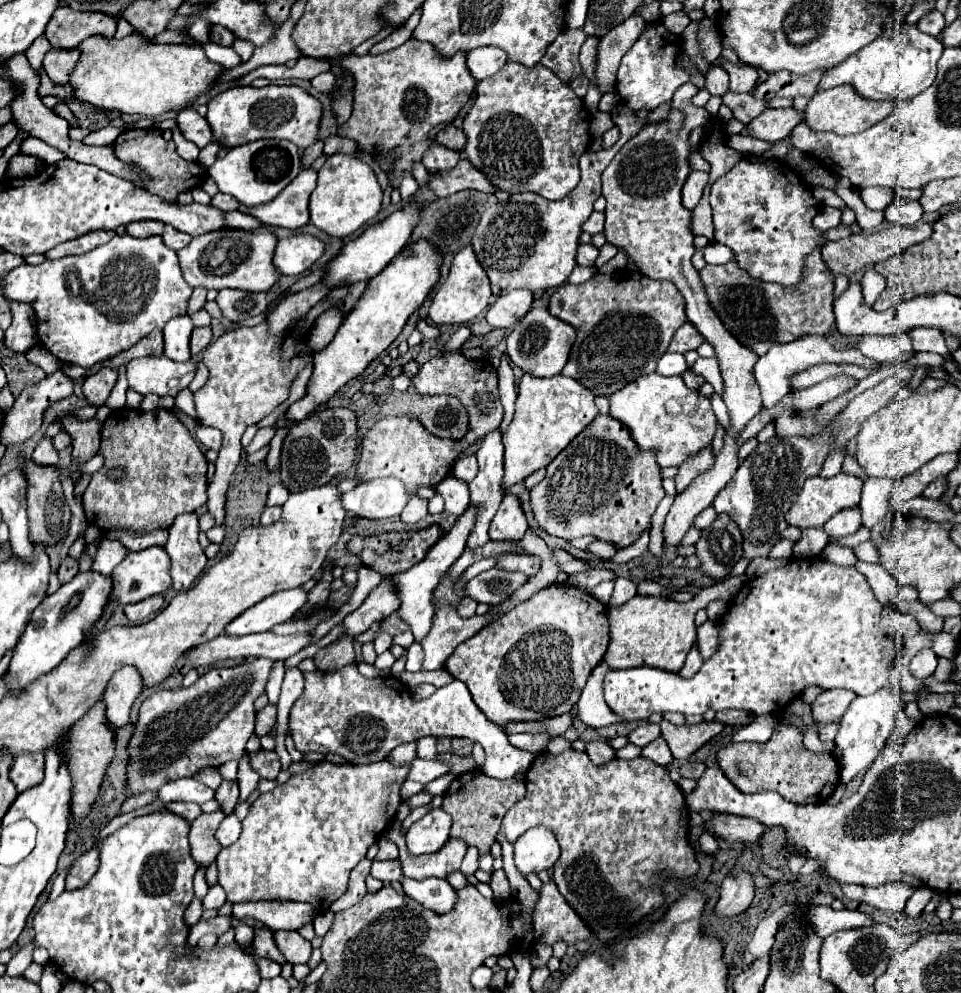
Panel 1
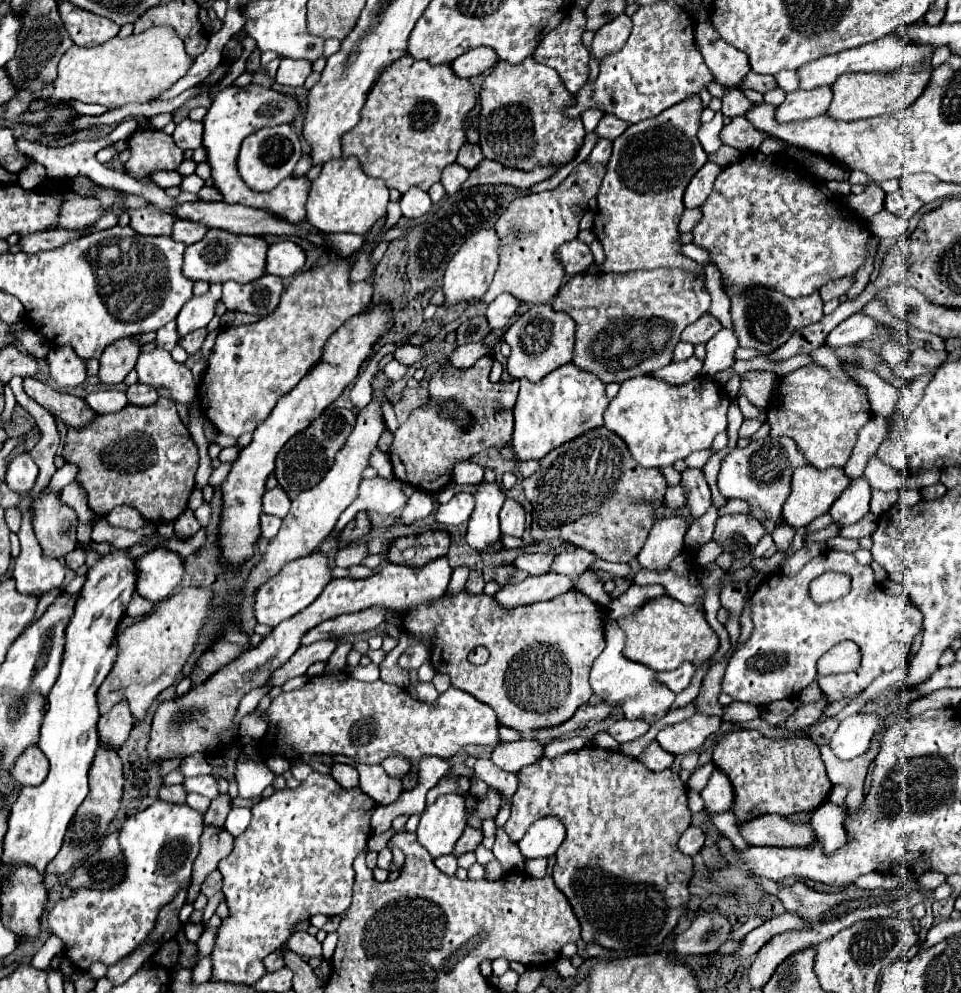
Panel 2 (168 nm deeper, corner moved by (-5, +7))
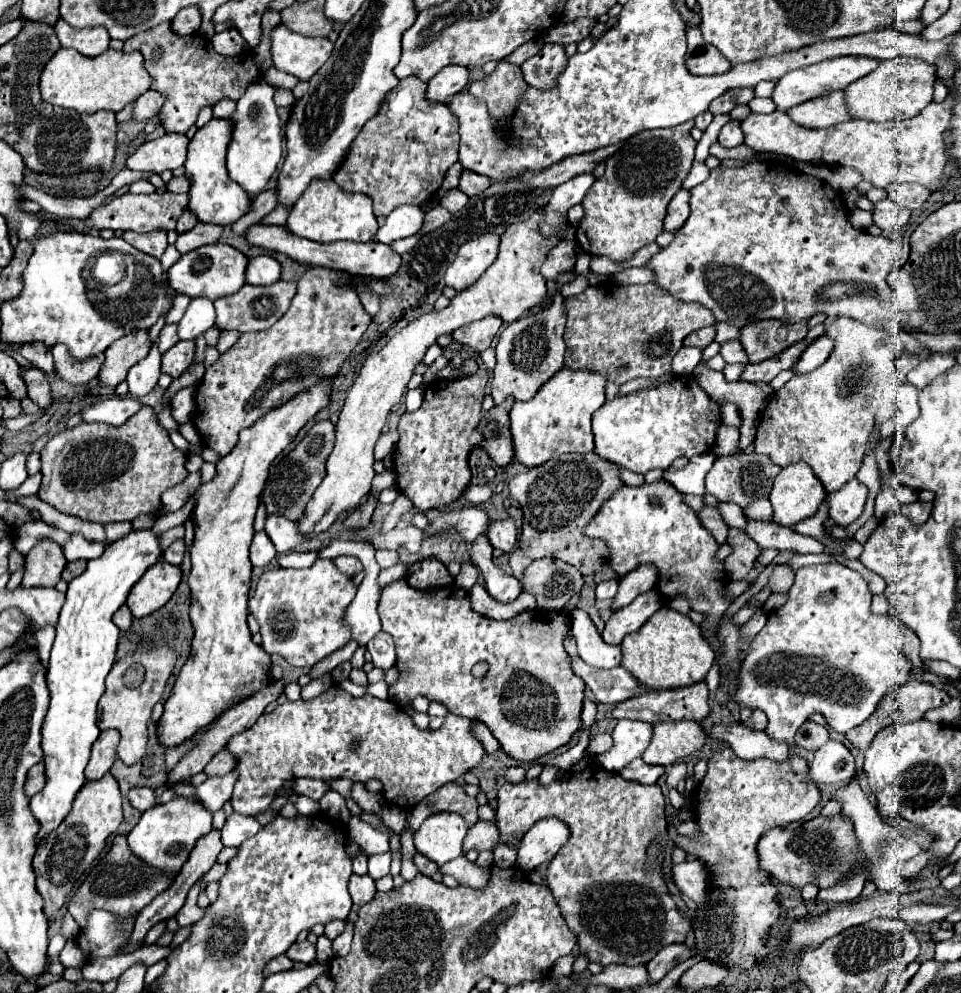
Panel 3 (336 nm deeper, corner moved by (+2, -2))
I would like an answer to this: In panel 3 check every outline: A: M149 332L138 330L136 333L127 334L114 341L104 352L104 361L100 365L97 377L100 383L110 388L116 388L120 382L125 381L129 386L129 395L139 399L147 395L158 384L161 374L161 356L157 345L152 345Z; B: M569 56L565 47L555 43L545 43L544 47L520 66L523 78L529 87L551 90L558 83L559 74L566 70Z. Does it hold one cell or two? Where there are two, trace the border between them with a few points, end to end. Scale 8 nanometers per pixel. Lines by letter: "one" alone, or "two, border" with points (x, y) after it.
A: two, border (151, 344), (149, 352), (126, 373), (125, 380)
B: one

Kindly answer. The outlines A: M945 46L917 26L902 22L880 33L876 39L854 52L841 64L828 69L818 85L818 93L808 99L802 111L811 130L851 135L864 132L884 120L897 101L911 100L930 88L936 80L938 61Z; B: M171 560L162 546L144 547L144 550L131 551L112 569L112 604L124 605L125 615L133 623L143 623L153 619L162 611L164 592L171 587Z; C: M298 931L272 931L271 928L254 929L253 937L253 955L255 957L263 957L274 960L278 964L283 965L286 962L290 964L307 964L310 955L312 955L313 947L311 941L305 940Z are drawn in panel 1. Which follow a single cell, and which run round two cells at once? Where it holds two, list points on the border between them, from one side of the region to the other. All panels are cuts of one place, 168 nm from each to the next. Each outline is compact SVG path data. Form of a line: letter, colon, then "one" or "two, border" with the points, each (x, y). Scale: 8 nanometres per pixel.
A: two, border (818, 91), (841, 83), (847, 83), (857, 93), (868, 99), (893, 100), (895, 102)
B: two, border (162, 594), (150, 595), (140, 601), (124, 606)
C: two, border (273, 931), (272, 939), (277, 949), (287, 961)

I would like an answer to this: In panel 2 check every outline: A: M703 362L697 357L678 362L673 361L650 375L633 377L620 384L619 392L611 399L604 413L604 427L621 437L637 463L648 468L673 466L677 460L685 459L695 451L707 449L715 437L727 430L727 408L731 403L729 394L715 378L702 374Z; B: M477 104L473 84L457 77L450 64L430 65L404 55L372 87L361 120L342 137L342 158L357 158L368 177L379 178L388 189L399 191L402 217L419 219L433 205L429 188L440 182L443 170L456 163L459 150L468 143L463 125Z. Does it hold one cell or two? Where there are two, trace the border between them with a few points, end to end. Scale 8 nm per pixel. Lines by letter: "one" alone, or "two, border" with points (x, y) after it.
A: two, border (701, 374), (681, 384), (669, 384), (648, 375)
B: two, border (427, 192), (418, 186), (411, 186), (401, 195)

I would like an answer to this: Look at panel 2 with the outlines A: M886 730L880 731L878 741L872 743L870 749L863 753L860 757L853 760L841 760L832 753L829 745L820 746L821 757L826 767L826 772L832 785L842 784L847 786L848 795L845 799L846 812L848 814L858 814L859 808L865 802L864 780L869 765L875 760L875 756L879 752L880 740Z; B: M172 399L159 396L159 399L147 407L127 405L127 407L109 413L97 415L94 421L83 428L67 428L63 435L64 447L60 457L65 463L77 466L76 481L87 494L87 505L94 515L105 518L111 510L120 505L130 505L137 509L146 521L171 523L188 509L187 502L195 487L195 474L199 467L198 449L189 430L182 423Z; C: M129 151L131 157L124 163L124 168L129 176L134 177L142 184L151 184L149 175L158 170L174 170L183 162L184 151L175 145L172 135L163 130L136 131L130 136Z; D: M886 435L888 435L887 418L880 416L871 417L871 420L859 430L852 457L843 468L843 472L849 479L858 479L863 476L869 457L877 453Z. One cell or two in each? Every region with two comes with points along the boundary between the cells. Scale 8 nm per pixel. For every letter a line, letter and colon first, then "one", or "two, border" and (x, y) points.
A: one
B: one
C: one
D: one

